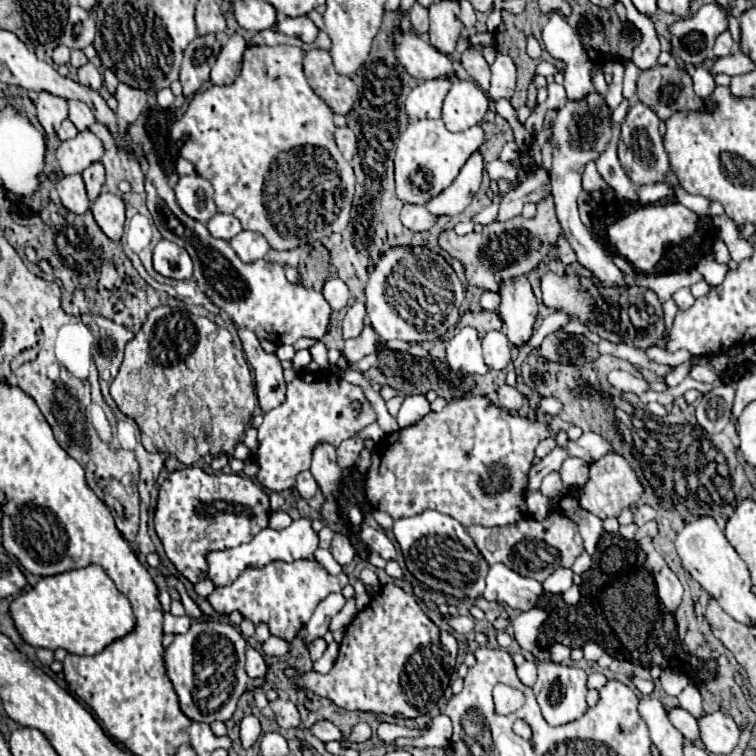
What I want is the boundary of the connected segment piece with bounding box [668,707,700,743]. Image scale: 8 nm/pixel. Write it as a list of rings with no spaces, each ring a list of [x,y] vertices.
[[[676,707],[668,713],[668,719],[672,721],[672,725],[684,735],[686,741],[690,743],[698,743],[700,741],[700,733],[698,733],[698,721],[684,709]]]

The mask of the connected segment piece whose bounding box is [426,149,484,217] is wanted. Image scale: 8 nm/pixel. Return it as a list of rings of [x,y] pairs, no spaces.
[[[478,149],[470,155],[466,165],[460,169],[454,183],[448,189],[444,189],[440,195],[436,195],[434,199],[430,199],[426,203],[428,211],[438,215],[438,217],[440,215],[458,215],[458,213],[462,213],[470,205],[476,191],[480,189],[482,173],[484,173],[484,155]]]

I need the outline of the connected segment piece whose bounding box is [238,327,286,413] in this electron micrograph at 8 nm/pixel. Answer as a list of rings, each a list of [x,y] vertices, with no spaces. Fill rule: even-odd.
[[[238,327],[238,335],[244,347],[246,361],[254,369],[254,381],[256,381],[256,393],[260,399],[262,411],[270,411],[284,403],[284,393],[286,393],[286,381],[282,377],[282,365],[276,355],[266,353],[260,347],[258,337],[250,329]]]

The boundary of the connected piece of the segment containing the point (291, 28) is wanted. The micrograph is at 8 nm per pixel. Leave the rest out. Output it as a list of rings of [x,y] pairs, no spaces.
[[[280,17],[276,23],[276,31],[290,35],[290,37],[298,37],[304,43],[314,43],[316,35],[318,35],[318,27],[308,19],[308,17]]]

